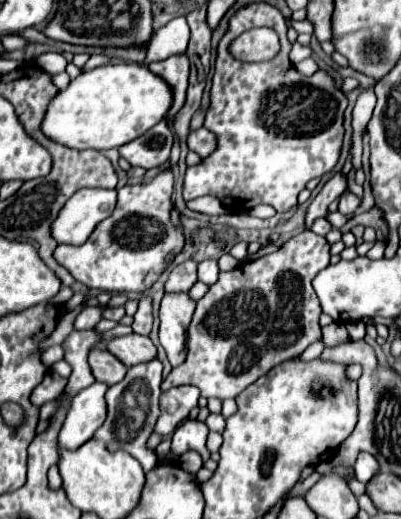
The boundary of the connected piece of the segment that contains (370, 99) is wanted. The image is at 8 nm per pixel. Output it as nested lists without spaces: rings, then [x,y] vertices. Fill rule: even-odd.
[[[374,85],[366,87],[360,95],[358,101],[354,105],[354,117],[352,117],[352,127],[354,127],[354,159],[352,165],[358,169],[360,167],[360,157],[362,157],[362,129],[366,127],[366,123],[372,117],[372,109],[376,103],[376,95],[374,95]]]

